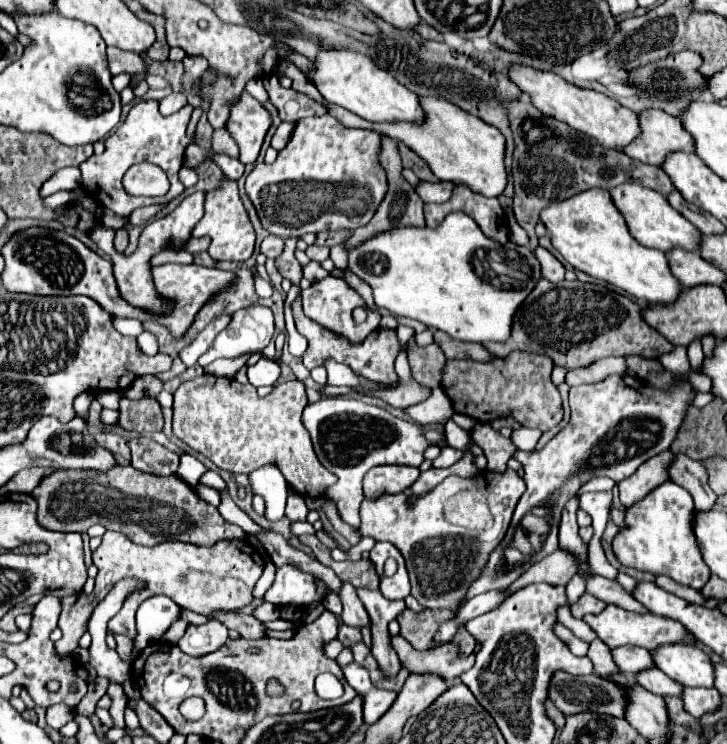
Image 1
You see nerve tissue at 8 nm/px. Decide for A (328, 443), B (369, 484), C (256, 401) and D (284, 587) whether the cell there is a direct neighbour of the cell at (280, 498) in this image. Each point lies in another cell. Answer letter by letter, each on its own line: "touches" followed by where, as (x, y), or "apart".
A: apart
B: apart
C: touches (278, 469)
D: apart

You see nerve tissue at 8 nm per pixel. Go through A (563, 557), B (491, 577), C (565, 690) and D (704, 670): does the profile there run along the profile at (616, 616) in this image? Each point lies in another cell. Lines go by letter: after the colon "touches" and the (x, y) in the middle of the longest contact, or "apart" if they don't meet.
A: apart
B: apart
C: apart
D: touches (672, 643)

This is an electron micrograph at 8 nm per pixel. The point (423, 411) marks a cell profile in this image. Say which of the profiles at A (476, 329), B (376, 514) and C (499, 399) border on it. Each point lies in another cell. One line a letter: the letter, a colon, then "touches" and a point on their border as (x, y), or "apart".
A: apart
B: apart
C: touches (448, 397)

